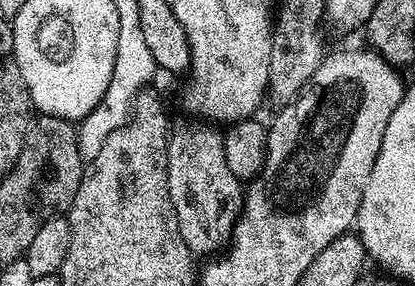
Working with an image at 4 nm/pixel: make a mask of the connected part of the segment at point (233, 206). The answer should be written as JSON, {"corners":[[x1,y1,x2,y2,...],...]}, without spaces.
{"corners":[[201,121,189,122,193,123,172,128,167,149,167,185,171,193,171,205,179,221,179,233,183,233,187,249,197,257,213,257,233,238,233,227,241,215,243,183,235,177,235,173,231,173,231,169,227,169,227,157,223,157,224,134,216,126]]}

